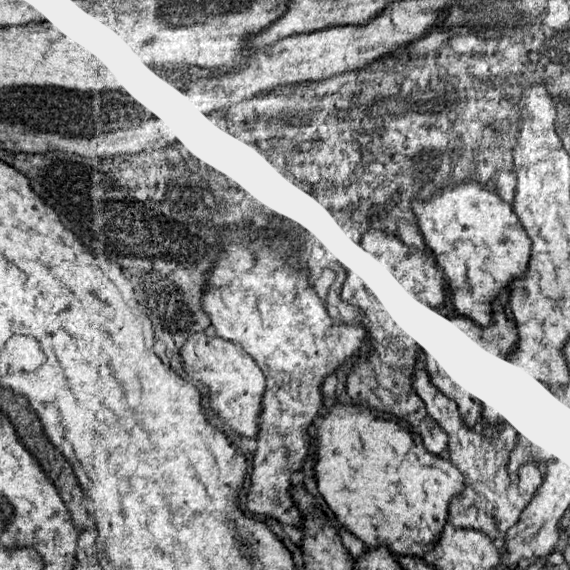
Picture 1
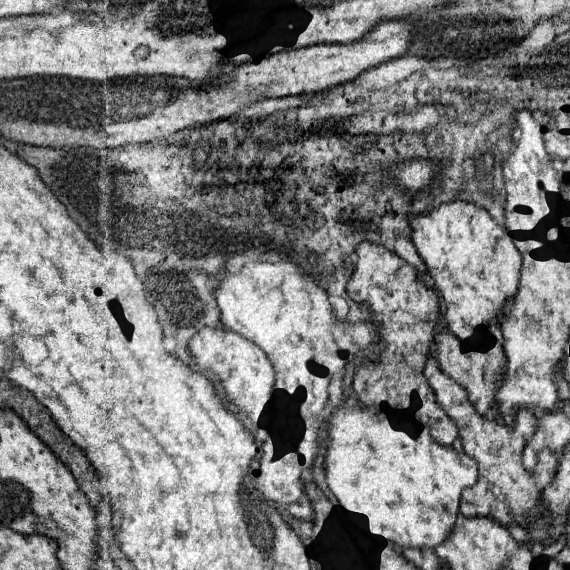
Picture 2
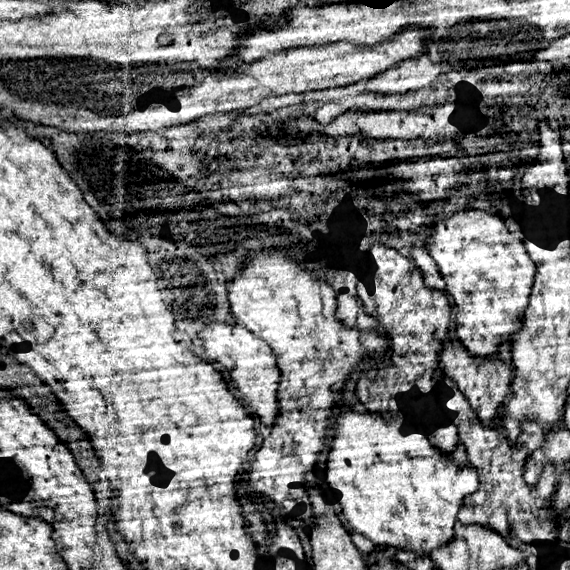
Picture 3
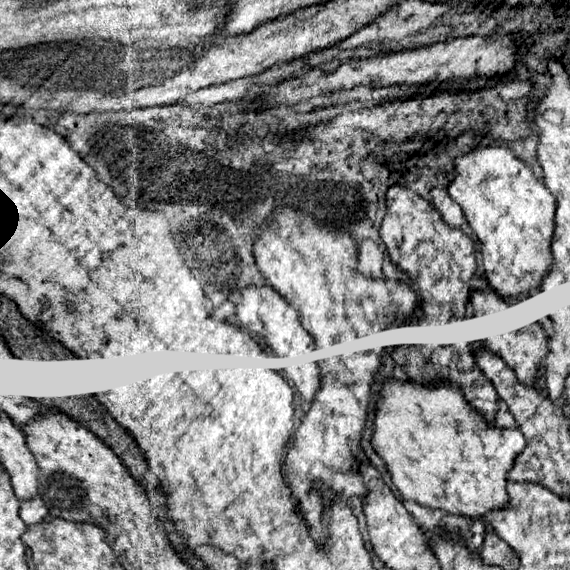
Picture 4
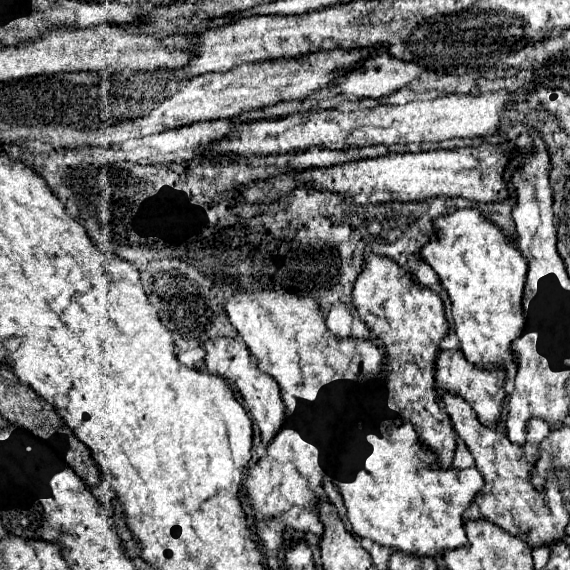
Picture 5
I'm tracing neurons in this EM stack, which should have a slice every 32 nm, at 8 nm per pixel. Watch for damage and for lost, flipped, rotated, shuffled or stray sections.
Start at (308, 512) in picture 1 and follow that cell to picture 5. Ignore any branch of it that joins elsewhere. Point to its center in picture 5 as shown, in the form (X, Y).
(349, 569)

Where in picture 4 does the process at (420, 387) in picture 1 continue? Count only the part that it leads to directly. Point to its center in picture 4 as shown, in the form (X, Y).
(552, 460)

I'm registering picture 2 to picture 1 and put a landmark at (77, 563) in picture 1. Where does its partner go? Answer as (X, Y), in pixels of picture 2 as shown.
(91, 546)

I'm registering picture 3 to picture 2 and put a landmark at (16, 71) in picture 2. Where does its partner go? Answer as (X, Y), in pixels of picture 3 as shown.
(38, 51)

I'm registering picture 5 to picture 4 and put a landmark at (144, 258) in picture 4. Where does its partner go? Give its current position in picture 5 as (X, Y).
(113, 303)

